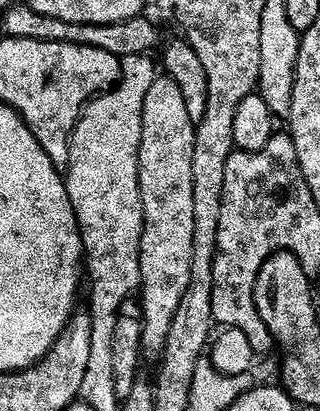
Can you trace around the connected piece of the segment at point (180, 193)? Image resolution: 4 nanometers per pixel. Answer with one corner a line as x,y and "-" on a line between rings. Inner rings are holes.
157,77
145,97
141,149
139,150
139,188
143,202
143,236
141,237
141,304
143,308
144,356
162,356
165,341
169,341
169,325
177,317
181,297
189,289
189,277
193,273
193,149
195,148
195,124
185,109
185,97
177,89
177,81
169,77

